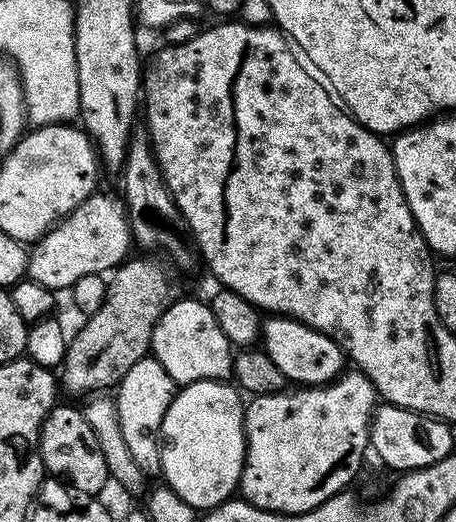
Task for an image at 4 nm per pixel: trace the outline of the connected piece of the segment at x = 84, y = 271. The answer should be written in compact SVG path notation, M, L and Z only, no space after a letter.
M95 192L85 198L72 213L55 222L44 237L29 247L30 280L50 291L68 289L80 280L80 276L105 275L126 261L132 250L132 239L125 201L117 193L102 193Z

